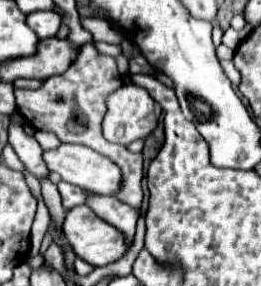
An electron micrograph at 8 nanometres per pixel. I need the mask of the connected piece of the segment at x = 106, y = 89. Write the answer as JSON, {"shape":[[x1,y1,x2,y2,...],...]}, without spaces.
{"shape":[[84,44,78,58,74,60,74,66,66,70,64,74,56,78,48,78,42,82,38,90,20,90,16,88,16,106,18,114,24,116,24,120,34,130,46,130,54,132,60,142,68,144,82,144,88,146,102,156,110,158,122,168,122,190,116,198,122,198,122,202,134,206,136,210,142,204,142,154,132,154,128,148,108,142,102,136,102,118,106,114,106,96,122,86,122,76,116,68,116,60,110,56,98,54,94,44]]}

